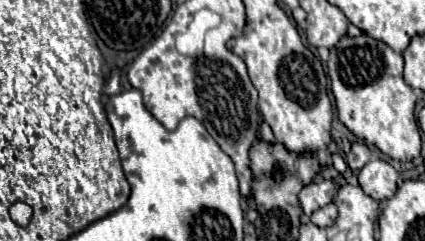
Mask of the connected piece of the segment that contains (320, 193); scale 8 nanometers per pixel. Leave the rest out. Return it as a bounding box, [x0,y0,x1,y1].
[300,181,336,215]

